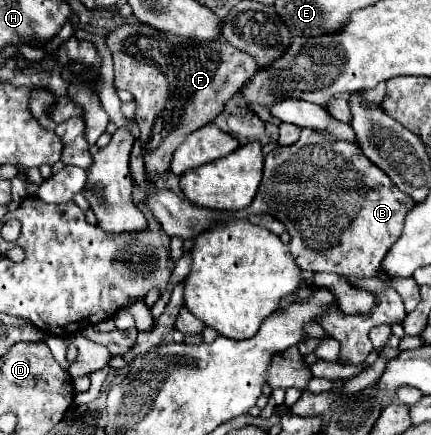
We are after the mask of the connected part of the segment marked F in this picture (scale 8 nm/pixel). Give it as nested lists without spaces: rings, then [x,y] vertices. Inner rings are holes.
[[[123,23],[105,39],[115,63],[115,87],[131,91],[137,101],[135,121],[141,129],[141,147],[147,177],[171,165],[175,149],[185,137],[211,123],[225,103],[257,71],[257,59],[233,49],[227,41],[179,37],[145,23]]]

